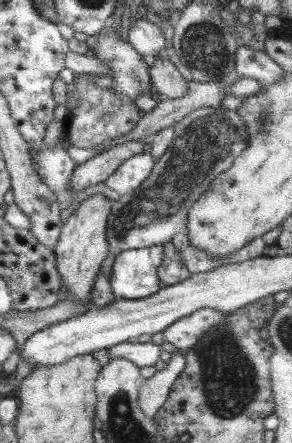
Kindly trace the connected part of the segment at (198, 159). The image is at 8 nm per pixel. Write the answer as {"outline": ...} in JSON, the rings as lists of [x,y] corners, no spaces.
{"outline":[[[210,103],[187,114],[174,125],[173,130],[173,142],[155,162],[152,174],[138,189],[120,195],[119,200],[112,203],[106,230],[110,254],[102,266],[106,275],[115,258],[124,250],[163,245],[171,242],[176,234],[185,232],[191,206],[202,192],[208,190],[218,174],[231,168],[234,159],[242,154],[250,141],[244,119],[236,113],[236,109]]]}

